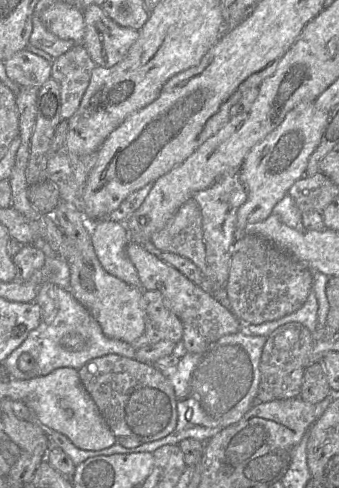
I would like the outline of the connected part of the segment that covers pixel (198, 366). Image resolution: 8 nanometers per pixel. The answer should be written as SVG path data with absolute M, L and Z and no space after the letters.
M245 329L225 335L215 342L209 343L202 353L187 353L180 359L178 366L158 368L171 382L177 399L178 421L175 430L168 436L154 442L142 443L135 452L154 453L158 448L165 445L178 445L182 440L193 438L207 442L228 426L237 423L246 412L250 410L256 401L257 392L261 383L260 360L266 336L253 336L246 333Z

